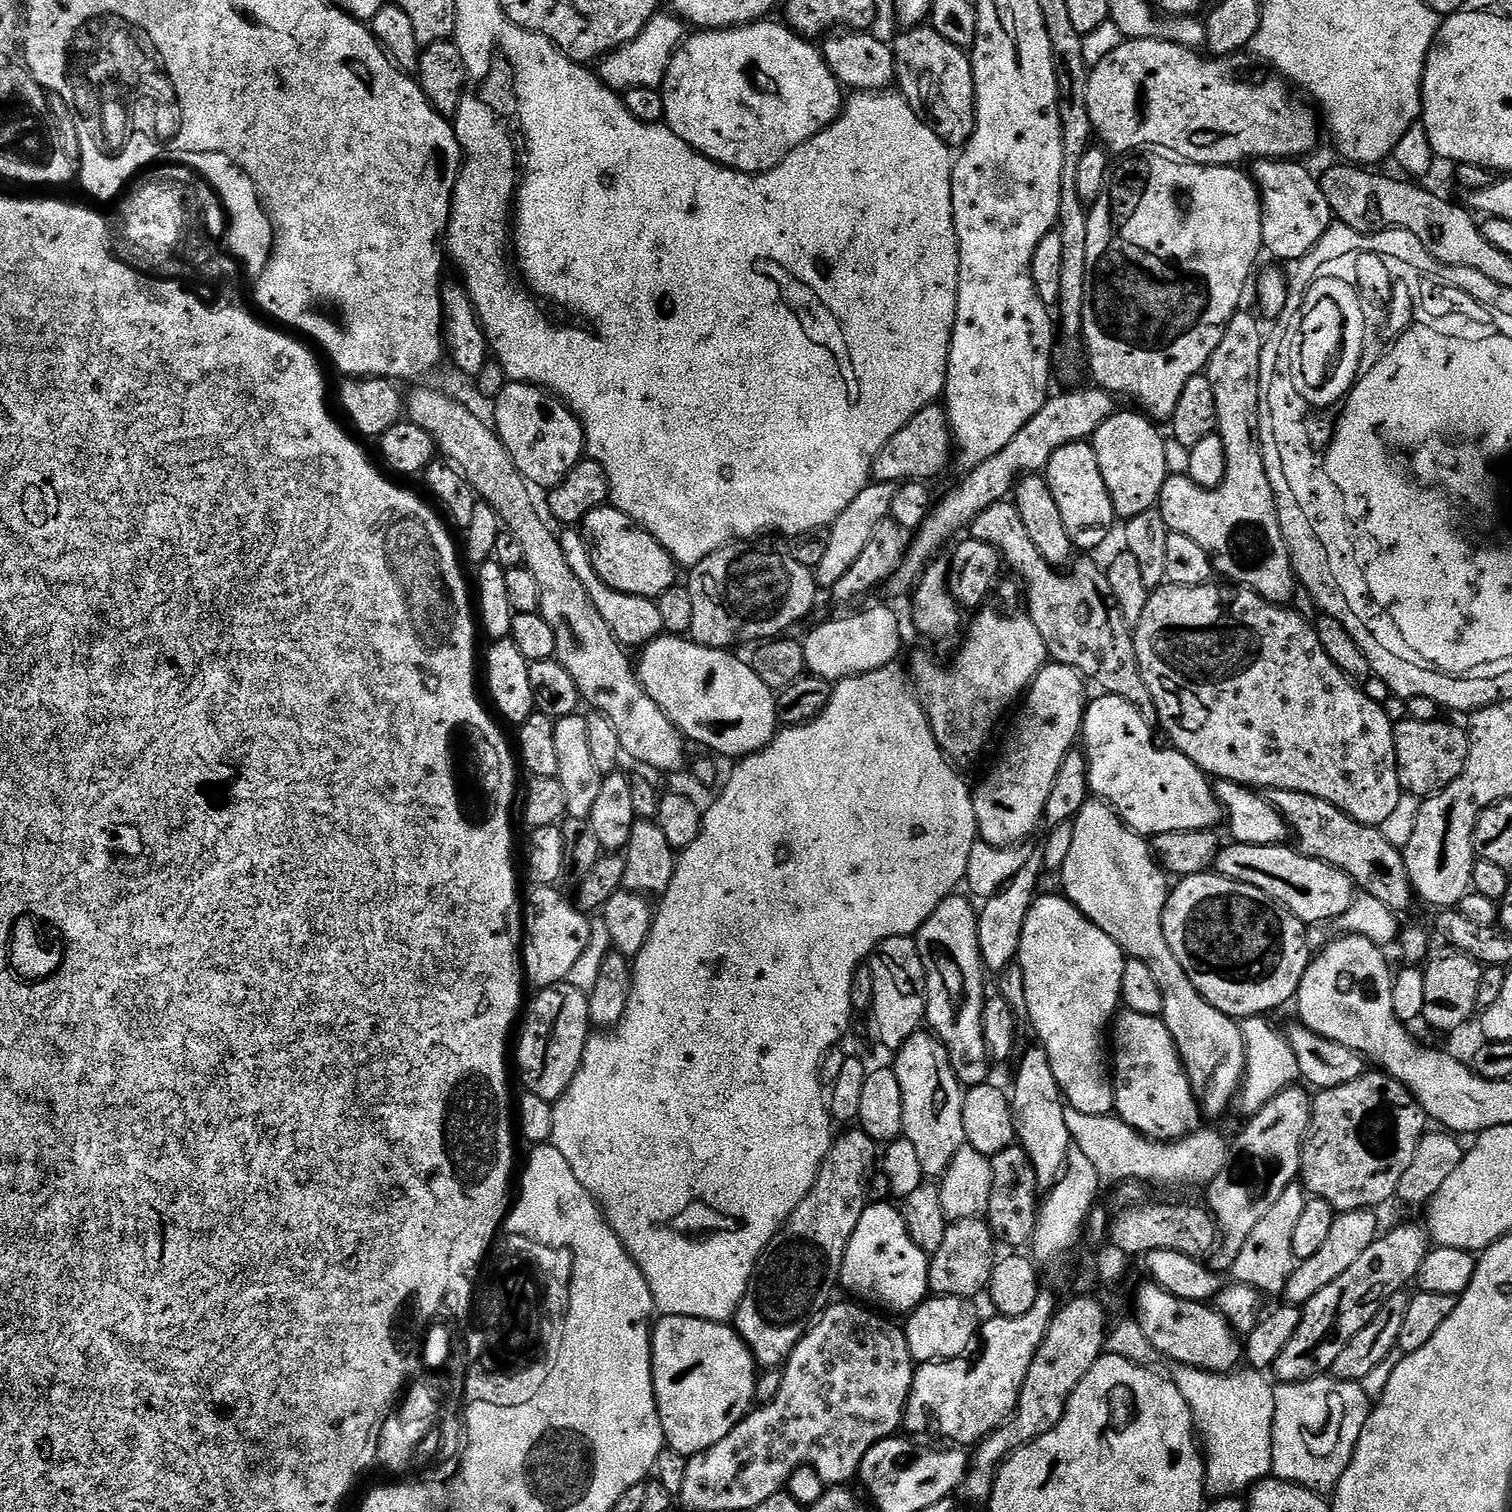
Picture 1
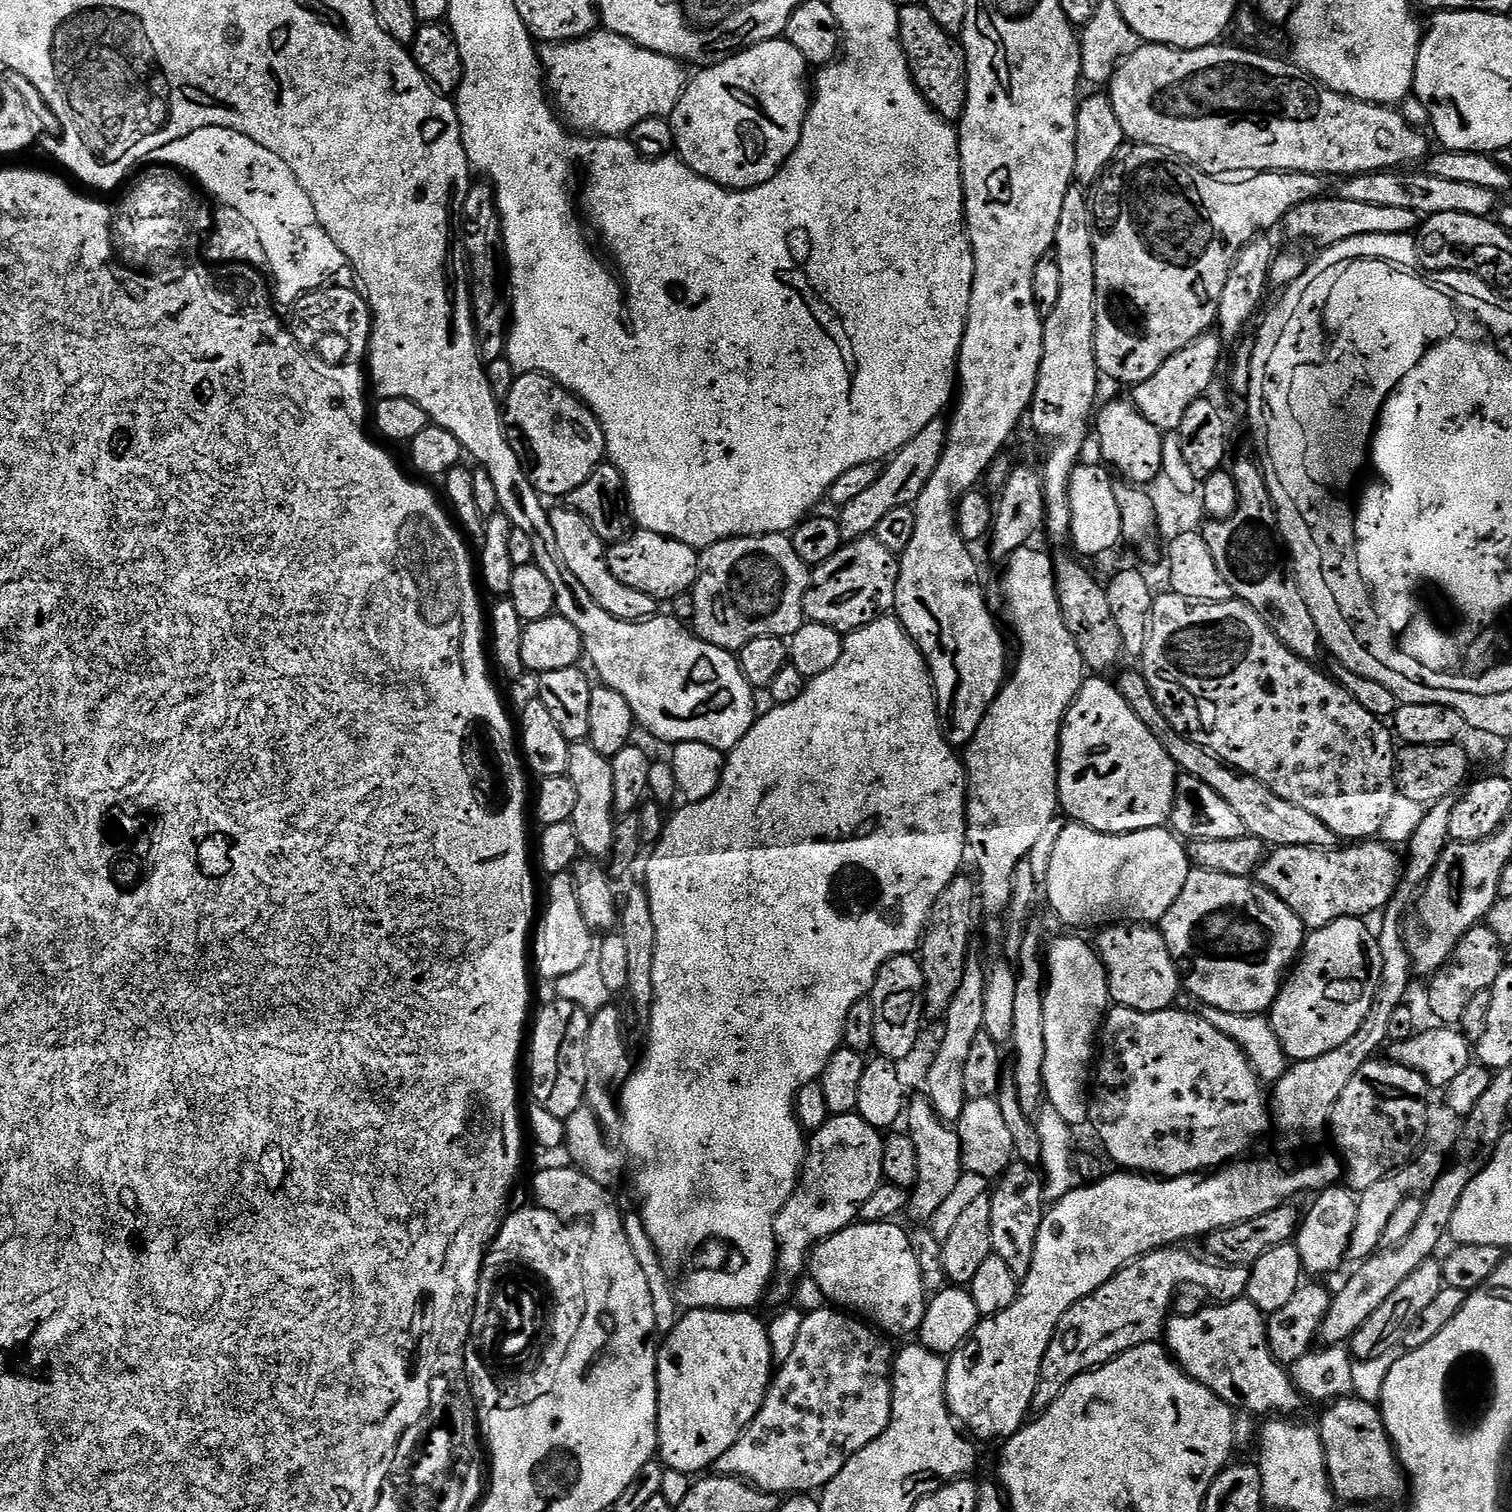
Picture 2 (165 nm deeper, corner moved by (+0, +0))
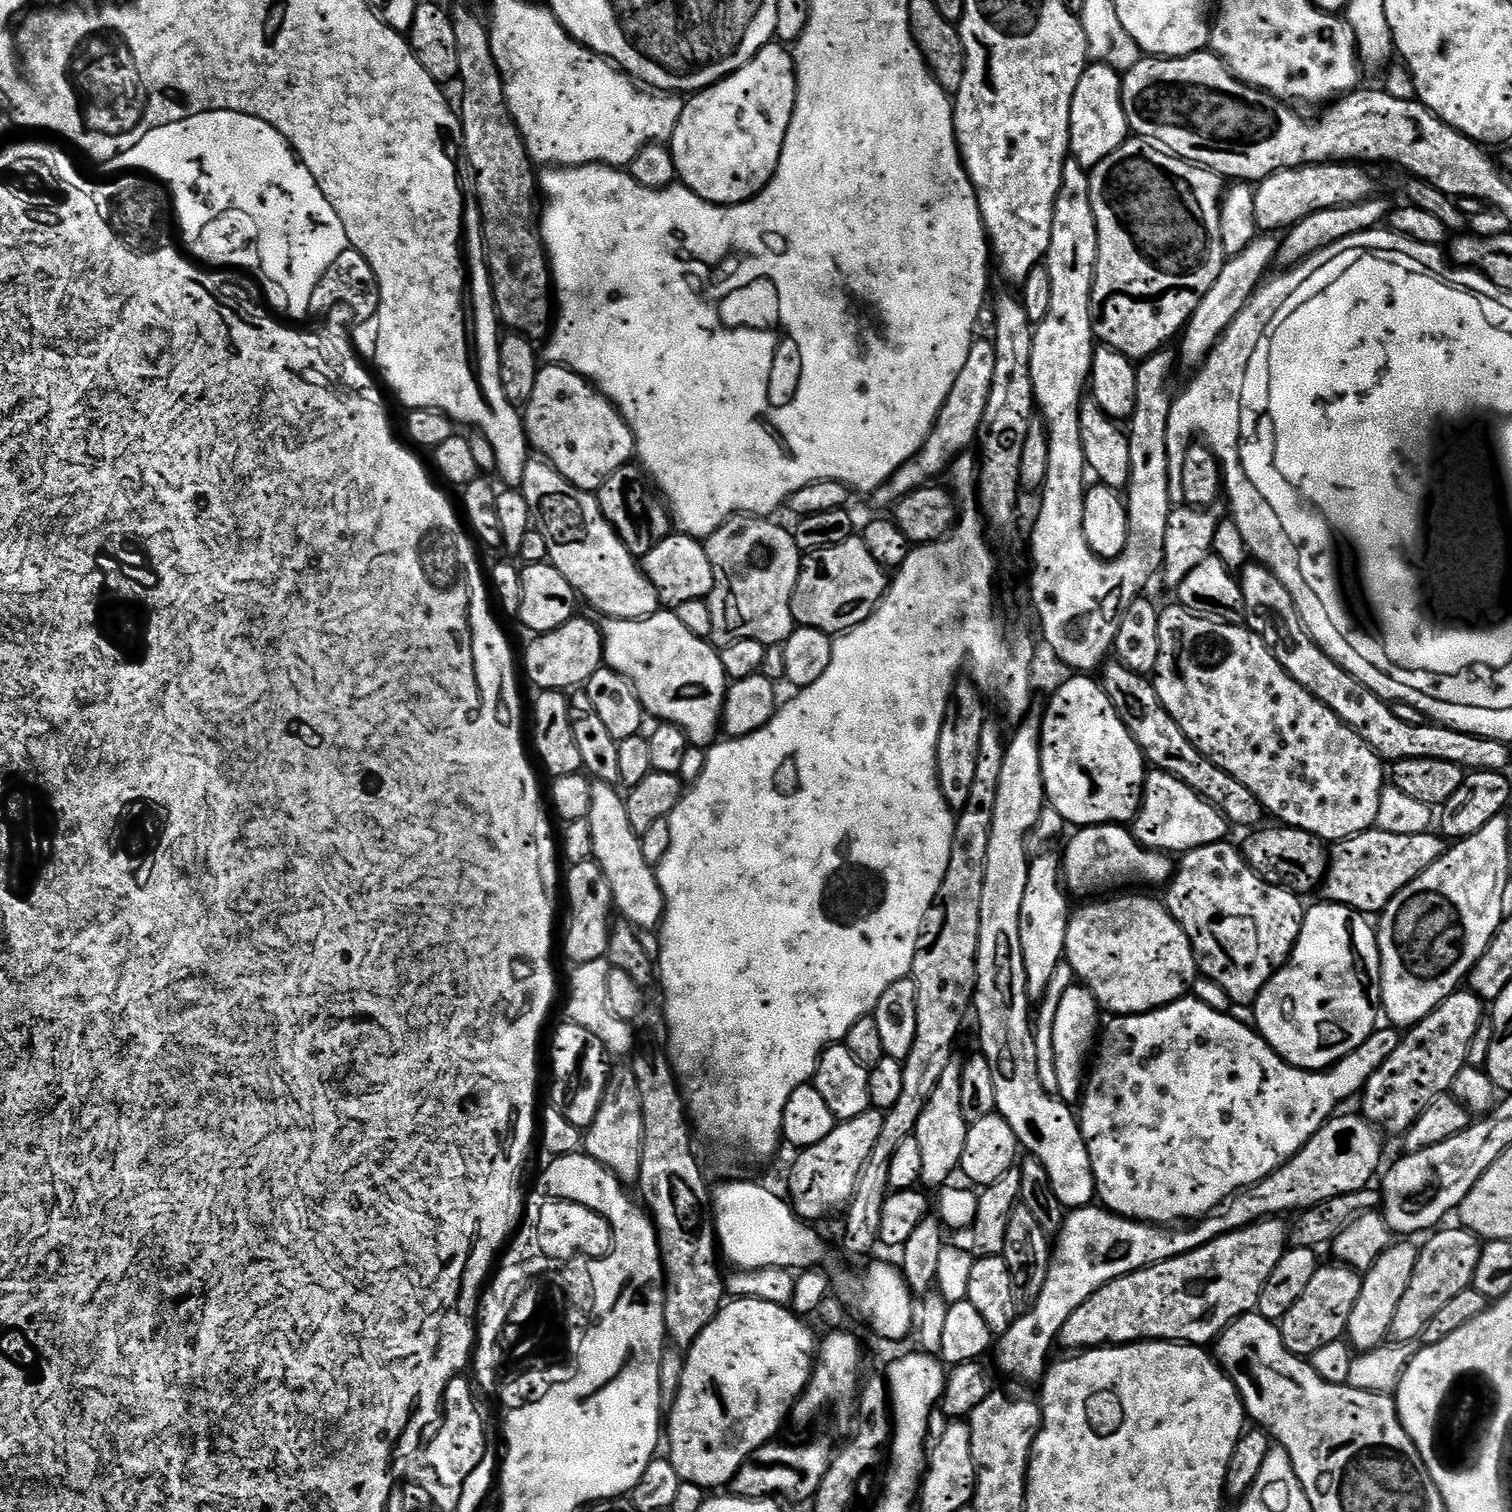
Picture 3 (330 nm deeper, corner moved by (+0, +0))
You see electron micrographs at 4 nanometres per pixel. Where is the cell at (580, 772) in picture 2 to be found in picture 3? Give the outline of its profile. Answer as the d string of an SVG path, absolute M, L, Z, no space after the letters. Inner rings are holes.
M602 780L593 783L587 820L593 839L591 859L599 864L610 882L613 907L637 929L656 930L664 919L665 898L654 866L646 862L642 854L641 836L634 830L634 826L630 826L630 818L626 815L626 799L617 785Z

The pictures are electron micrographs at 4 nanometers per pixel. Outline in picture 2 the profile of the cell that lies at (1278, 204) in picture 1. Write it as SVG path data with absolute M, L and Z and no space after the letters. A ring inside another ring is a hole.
M1339 194L1333 200L1303 200L1292 207L1282 221L1285 228L1296 240L1321 240L1321 245L1337 244L1355 236L1370 234L1398 234L1406 236L1417 231L1422 217L1414 210L1397 210L1395 206L1365 206L1362 202L1346 202Z

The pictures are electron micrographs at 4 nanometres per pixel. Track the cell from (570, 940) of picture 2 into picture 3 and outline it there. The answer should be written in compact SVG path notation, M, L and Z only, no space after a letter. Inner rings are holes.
M595 860L578 862L567 869L571 881L571 896L566 909L572 917L568 920L568 933L564 936L564 952L573 965L603 960L608 955L608 943L614 923L614 907L610 882Z

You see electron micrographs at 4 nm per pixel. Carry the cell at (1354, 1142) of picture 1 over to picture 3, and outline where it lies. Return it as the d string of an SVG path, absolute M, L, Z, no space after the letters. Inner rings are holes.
M1457 990L1441 1002L1422 1022L1412 1025L1403 1033L1398 1050L1370 1074L1364 1084L1362 1099L1364 1109L1362 1115L1376 1128L1388 1132L1407 1133L1416 1120L1424 1113L1426 1106L1434 1102L1434 1098L1445 1095L1451 1089L1454 1078L1458 1078L1458 1070L1462 1070L1468 1063L1467 1051L1470 1050L1474 1034L1478 1026L1486 1019L1486 1004L1474 995L1471 990Z

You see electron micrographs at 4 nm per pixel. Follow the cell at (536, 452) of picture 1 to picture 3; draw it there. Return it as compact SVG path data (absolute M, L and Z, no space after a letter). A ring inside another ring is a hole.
M545 363L543 367L541 367L540 373L538 374L538 382L534 382L534 394L530 394L530 402L523 405L522 419L524 421L524 433L528 436L531 451L535 453L537 457L547 460L549 464L553 464L558 470L558 474L562 474L574 486L578 486L582 490L593 494L600 489L602 482L606 482L606 478L610 478L610 474L614 474L614 470L618 470L622 466L629 464L636 455L636 439L630 430L630 426L624 421L622 414L617 410L616 405L613 404L608 397L602 395L600 389L597 388L592 381L587 380L586 377L580 375L580 373L572 368L564 367L562 364Z

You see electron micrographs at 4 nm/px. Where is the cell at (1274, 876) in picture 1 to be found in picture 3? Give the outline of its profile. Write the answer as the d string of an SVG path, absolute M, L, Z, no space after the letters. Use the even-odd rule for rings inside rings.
M1373 830L1351 836L1345 840L1335 841L1330 848L1328 875L1325 876L1322 885L1323 899L1327 903L1341 904L1356 912L1379 914L1400 891L1406 886L1410 886L1410 882L1414 882L1414 878L1418 878L1418 874L1422 874L1430 866L1434 866L1436 859L1443 856L1445 851L1445 841L1432 830L1422 834L1386 834L1379 830Z

